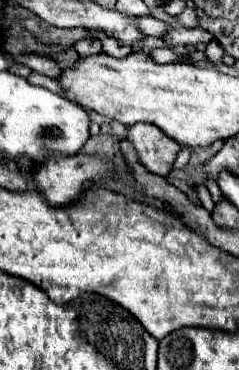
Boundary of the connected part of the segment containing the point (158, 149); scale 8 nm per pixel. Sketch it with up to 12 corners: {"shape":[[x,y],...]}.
{"shape":[[149,123],[127,139],[155,175],[169,175],[181,145]]}

